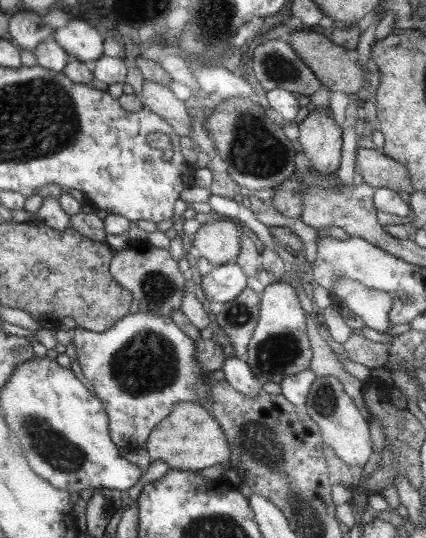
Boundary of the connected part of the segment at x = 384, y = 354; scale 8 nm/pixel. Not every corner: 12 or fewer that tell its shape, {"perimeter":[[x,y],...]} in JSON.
{"perimeter":[[353,333],[343,344],[351,361],[385,367],[390,343]]}

